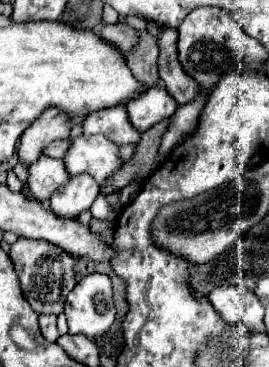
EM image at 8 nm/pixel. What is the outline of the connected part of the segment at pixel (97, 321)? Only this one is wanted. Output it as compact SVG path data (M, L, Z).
M88 274L82 278L68 294L64 314L68 316L70 334L102 336L116 320L110 278L106 274Z

